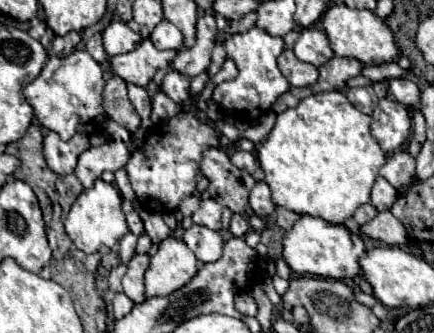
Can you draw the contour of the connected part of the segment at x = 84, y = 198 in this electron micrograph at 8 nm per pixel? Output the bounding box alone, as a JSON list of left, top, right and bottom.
[64,179,128,253]

